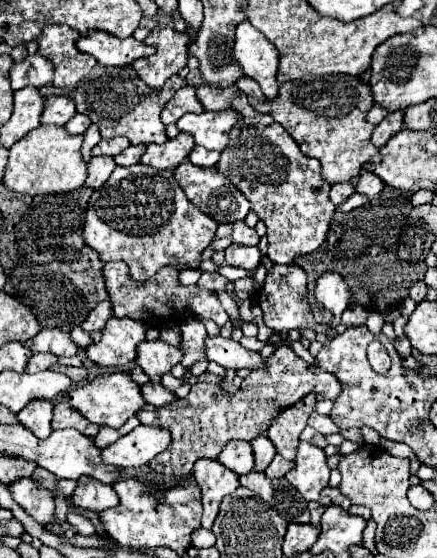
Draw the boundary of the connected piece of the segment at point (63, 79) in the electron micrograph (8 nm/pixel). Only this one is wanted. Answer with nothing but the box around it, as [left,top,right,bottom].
[38,25,98,89]

